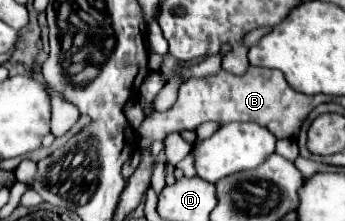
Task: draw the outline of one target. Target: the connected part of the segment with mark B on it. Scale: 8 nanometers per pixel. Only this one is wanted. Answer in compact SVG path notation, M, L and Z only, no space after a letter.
M250 66L244 74L236 76L220 70L206 78L188 78L178 90L176 104L166 112L152 112L136 128L140 148L148 148L152 142L162 140L170 132L196 130L204 122L228 124L228 122L256 122L268 128L276 138L294 138L306 120L308 112L318 106L318 96L306 96L294 92L280 70Z

